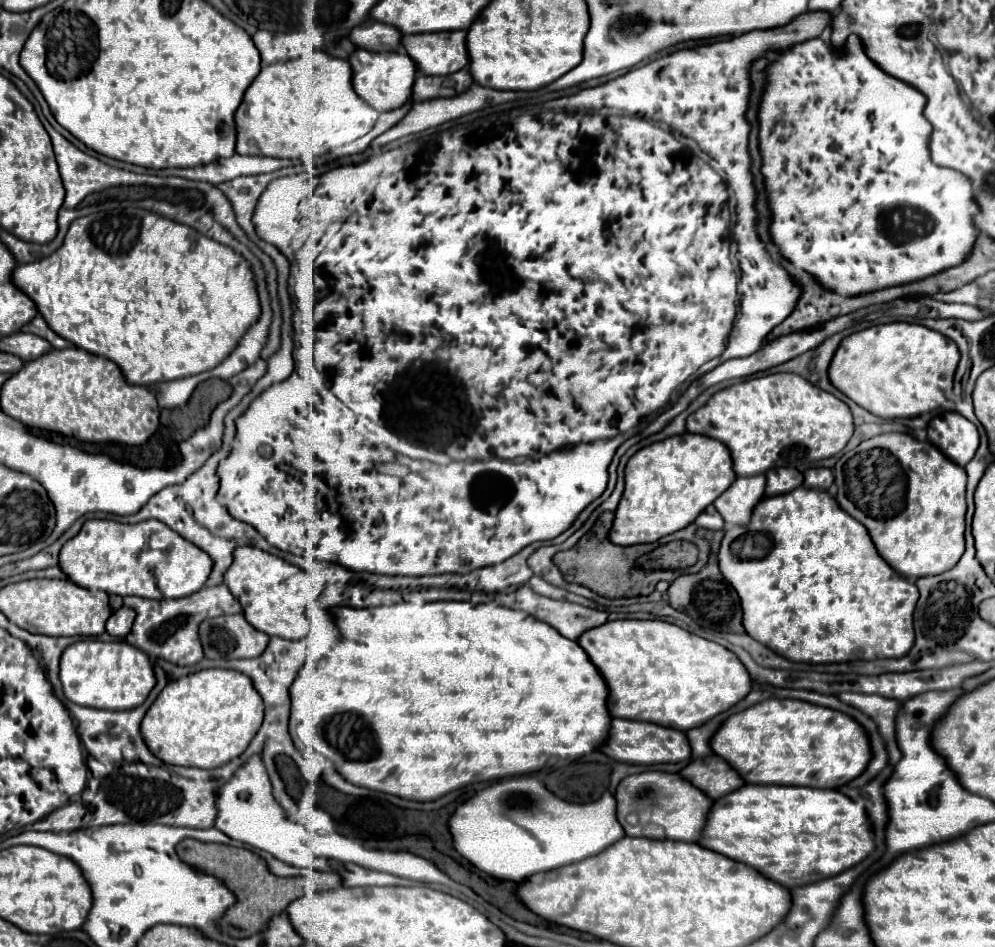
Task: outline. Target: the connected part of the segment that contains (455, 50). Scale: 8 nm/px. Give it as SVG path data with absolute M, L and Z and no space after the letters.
M466 31L404 35L402 45L424 75L450 75L468 65Z

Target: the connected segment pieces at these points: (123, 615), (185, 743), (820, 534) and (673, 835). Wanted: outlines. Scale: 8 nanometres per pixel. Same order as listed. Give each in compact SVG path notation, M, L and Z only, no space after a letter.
M128 607L118 609L116 613L110 615L110 619L106 621L106 633L110 633L112 637L126 637L130 633L132 621L134 621L134 613Z
M204 669L170 681L152 707L146 711L140 731L144 737L146 747L158 757L162 763L168 765L182 765L182 767L198 767L198 769L216 769L228 763L232 757L244 753L256 731L260 729L260 721L264 717L264 701L256 689L252 689L252 681L238 671L228 669Z
M798 487L780 497L764 497L756 505L750 525L726 531L718 559L720 571L740 595L748 635L790 661L850 663L858 659L902 657L912 649L916 585L902 579L880 557L864 525L842 511L826 491Z
M644 771L622 779L616 789L616 801L616 817L628 837L666 837L676 841L696 841L700 825L704 825L704 813L708 813L708 805L712 805L710 797L692 787L678 773L662 771Z

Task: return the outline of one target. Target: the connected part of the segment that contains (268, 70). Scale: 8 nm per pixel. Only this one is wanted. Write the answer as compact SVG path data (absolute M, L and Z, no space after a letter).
M314 51L312 55L262 67L236 111L236 153L314 159L364 137L376 121L378 111L352 87L350 63L324 51Z

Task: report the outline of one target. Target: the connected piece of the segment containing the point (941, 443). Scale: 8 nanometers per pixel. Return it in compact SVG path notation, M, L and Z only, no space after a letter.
M946 411L928 423L928 441L964 467L978 449L978 429L964 415Z

